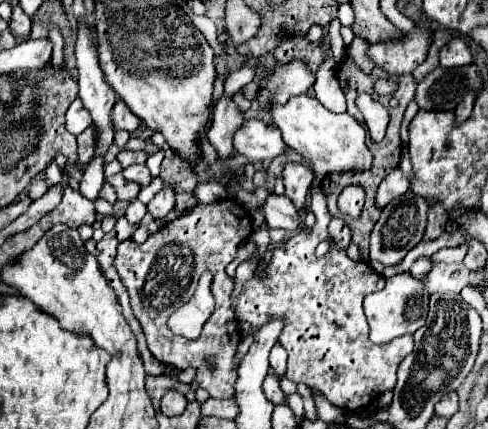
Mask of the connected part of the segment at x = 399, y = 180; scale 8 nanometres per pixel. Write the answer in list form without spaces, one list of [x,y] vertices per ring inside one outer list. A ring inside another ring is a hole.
[[[397,167],[389,173],[389,177],[385,177],[379,185],[379,191],[377,191],[377,205],[385,207],[391,199],[403,195],[405,191],[409,189],[409,179],[403,175],[403,171]]]

